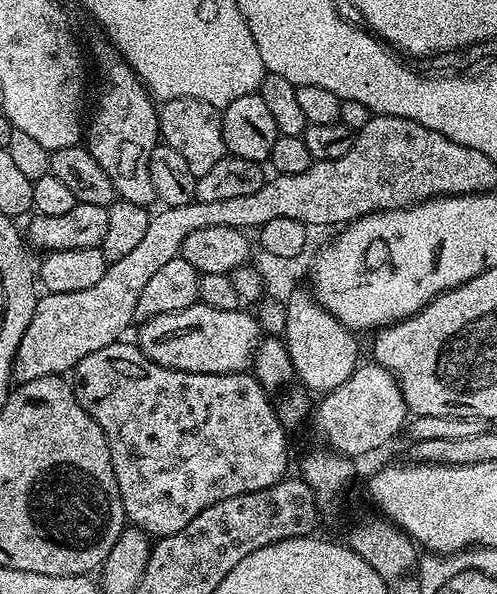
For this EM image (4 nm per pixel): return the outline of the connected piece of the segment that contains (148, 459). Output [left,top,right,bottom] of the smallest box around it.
[73,340,287,538]

